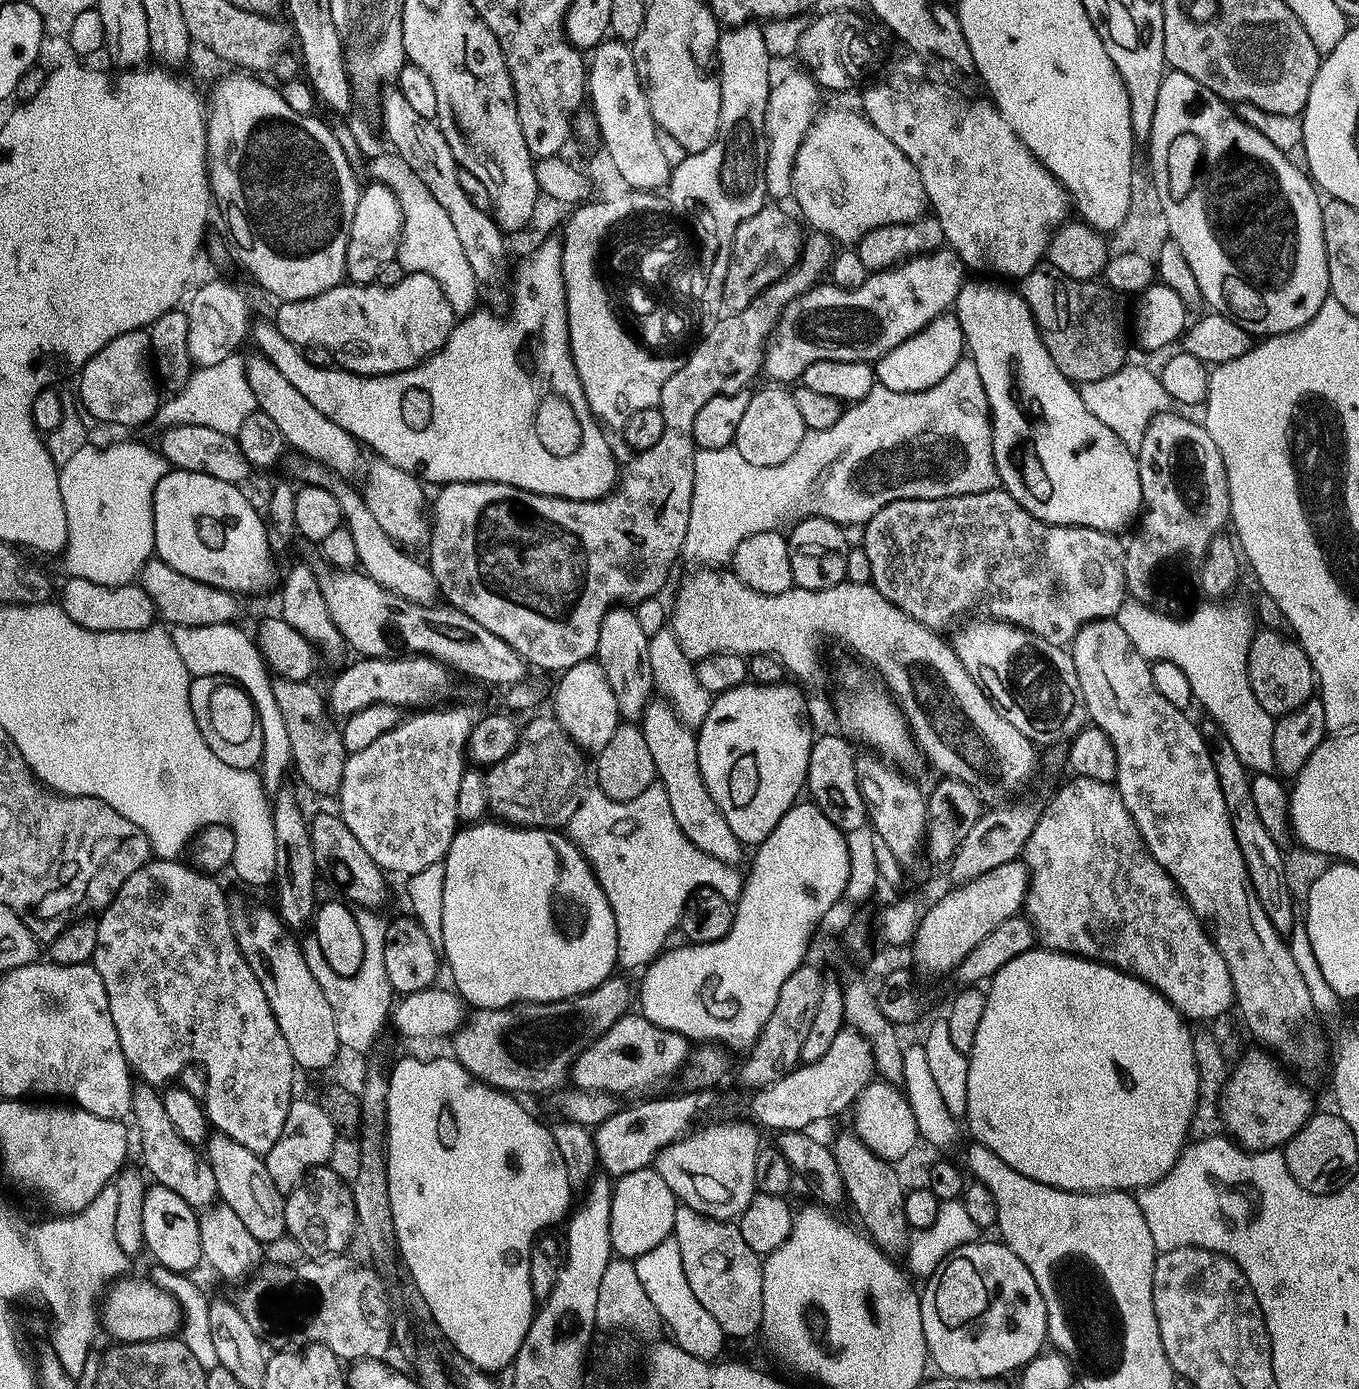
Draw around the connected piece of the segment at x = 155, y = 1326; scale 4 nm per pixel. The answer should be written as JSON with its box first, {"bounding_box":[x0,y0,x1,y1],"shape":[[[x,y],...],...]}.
{"bounding_box":[99,1279,182,1343],"shape":[[[113,1279],[103,1293],[102,1303],[99,1305],[103,1331],[108,1331],[113,1336],[113,1341],[126,1343],[171,1337],[182,1324],[179,1302],[166,1290],[152,1283],[151,1279],[128,1279]]]}

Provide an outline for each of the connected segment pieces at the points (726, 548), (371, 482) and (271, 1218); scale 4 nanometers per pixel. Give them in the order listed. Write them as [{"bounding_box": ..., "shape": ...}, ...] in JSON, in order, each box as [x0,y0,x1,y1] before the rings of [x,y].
[{"bounding_box":[682,358,997,566],"shape":[[[962,358],[956,363],[954,370],[950,370],[950,374],[946,374],[946,378],[942,378],[942,382],[921,392],[899,392],[877,383],[865,397],[855,401],[851,406],[845,407],[838,422],[834,422],[834,426],[830,426],[826,430],[805,431],[802,442],[798,442],[798,450],[794,450],[794,454],[778,466],[754,466],[750,462],[746,462],[746,458],[742,458],[742,454],[738,454],[735,446],[697,451],[693,462],[693,500],[690,502],[690,522],[686,529],[682,556],[684,560],[686,558],[690,563],[696,564],[692,566],[724,566],[731,561],[738,542],[742,542],[750,534],[770,532],[784,526],[780,524],[786,523],[785,525],[787,525],[789,522],[795,522],[805,516],[824,516],[841,526],[849,526],[848,524],[863,526],[874,514],[878,514],[878,510],[882,510],[882,506],[886,506],[890,502],[989,492],[990,489],[997,487],[997,484],[996,467],[992,461],[992,411],[988,408],[986,390],[982,390],[982,378],[978,378],[978,366],[971,358]]]},{"bounding_box":[362,455,430,550],"shape":[[[373,455],[371,459],[372,461],[368,464],[368,473],[364,476],[364,486],[362,485],[363,498],[366,506],[370,508],[370,513],[374,514],[375,521],[398,545],[408,550],[412,550],[415,544],[423,545],[427,541],[430,531],[430,516],[426,511],[426,500],[424,504],[425,485],[417,477],[410,475],[409,472],[402,471],[390,462],[386,462],[378,455]]]},{"bounding_box":[206,1131,285,1245],"shape":[[[213,1131],[206,1141],[206,1159],[214,1170],[214,1182],[218,1182],[217,1197],[239,1220],[246,1225],[246,1230],[258,1238],[261,1245],[274,1242],[274,1238],[285,1235],[284,1201],[285,1193],[274,1186],[274,1178],[270,1178],[270,1170],[266,1170],[263,1155],[254,1150],[246,1150],[246,1146],[238,1146],[234,1138]]]}]

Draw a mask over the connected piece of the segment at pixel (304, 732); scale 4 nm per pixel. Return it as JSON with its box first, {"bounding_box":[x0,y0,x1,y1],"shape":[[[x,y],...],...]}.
{"bounding_box":[272,678,350,796],"shape":[[[276,678],[272,681],[274,702],[278,702],[278,710],[286,721],[286,735],[290,738],[294,772],[296,768],[301,782],[310,791],[328,796],[331,792],[332,795],[339,793],[344,764],[350,753],[344,749],[340,728],[330,722],[332,720],[326,713],[325,697],[314,685],[315,683],[307,680]]]}

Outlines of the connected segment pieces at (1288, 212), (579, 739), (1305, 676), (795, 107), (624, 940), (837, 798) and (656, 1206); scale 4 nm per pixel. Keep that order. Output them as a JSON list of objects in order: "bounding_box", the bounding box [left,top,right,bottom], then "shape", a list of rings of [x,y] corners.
[{"bounding_box":[1146,70,1329,338],"shape":[[[1175,70],[1165,71],[1162,86],[1158,89],[1158,107],[1154,110],[1154,126],[1150,130],[1150,138],[1146,145],[1148,156],[1152,159],[1150,177],[1156,184],[1158,196],[1161,199],[1162,210],[1165,214],[1168,235],[1182,250],[1186,263],[1189,264],[1194,279],[1198,281],[1200,299],[1213,313],[1220,313],[1225,318],[1233,320],[1242,330],[1251,333],[1256,338],[1281,336],[1284,332],[1293,332],[1310,322],[1314,314],[1322,306],[1322,302],[1329,296],[1328,291],[1328,263],[1326,262],[1326,242],[1322,230],[1322,214],[1324,204],[1321,193],[1312,182],[1311,176],[1299,163],[1295,164],[1289,153],[1274,146],[1265,134],[1260,133],[1252,125],[1248,125],[1242,118],[1236,116],[1235,107],[1229,101],[1223,100],[1214,90],[1202,86],[1202,82],[1194,82],[1190,74]]]},{"bounding_box":[554,658,622,754],"shape":[[[595,658],[583,660],[559,673],[557,680],[560,680],[556,684],[556,692],[554,688],[554,715],[557,722],[581,750],[588,754],[599,754],[602,746],[614,738],[614,730],[622,723],[614,692],[610,690],[610,682],[606,682],[604,668]]]},{"bounding_box":[1249,630,1318,718],"shape":[[[1260,630],[1255,633],[1249,646],[1250,689],[1259,705],[1273,718],[1290,714],[1290,710],[1298,710],[1298,706],[1313,699],[1312,687],[1317,687],[1318,684],[1310,658],[1304,653],[1303,643],[1297,642],[1291,635],[1288,636],[1283,636],[1280,632]]]},{"bounding_box":[764,71,821,202],"shape":[[[799,71],[788,72],[781,80],[779,77],[768,92],[766,102],[764,133],[768,135],[768,149],[766,150],[765,190],[776,202],[792,195],[794,158],[798,154],[798,146],[802,146],[802,138],[806,138],[806,130],[810,130],[812,120],[821,107],[821,89],[807,71]]]},{"bounding_box":[566,782,741,969],"shape":[[[658,782],[642,790],[638,798],[629,800],[612,800],[602,789],[589,787],[580,799],[578,810],[574,810],[574,818],[568,820],[566,835],[588,859],[592,873],[604,891],[606,902],[610,904],[614,926],[618,926],[616,963],[621,969],[643,969],[665,951],[669,943],[668,935],[679,929],[680,915],[684,913],[684,905],[691,900],[693,892],[709,888],[733,902],[740,898],[741,873],[736,873],[733,865],[718,862],[718,858],[710,858],[710,854],[698,850],[698,846],[694,846],[694,842],[690,842],[686,834],[678,830],[678,822],[674,822],[674,810],[670,810],[670,798],[666,798],[666,790]]]},{"bounding_box":[806,735,869,834],"shape":[[[817,735],[813,739],[808,763],[806,792],[807,795],[812,795],[809,796],[811,803],[817,804],[822,814],[826,814],[826,818],[830,818],[830,822],[834,822],[836,828],[847,834],[869,823],[868,806],[864,803],[862,794],[858,790],[853,745],[843,735],[835,735]]]},{"bounding_box":[609,1166,678,1258],"shape":[[[649,1166],[626,1173],[615,1181],[610,1206],[609,1238],[617,1257],[635,1258],[654,1250],[658,1242],[672,1235],[674,1214],[678,1207],[676,1195],[662,1182],[655,1167]]]}]

